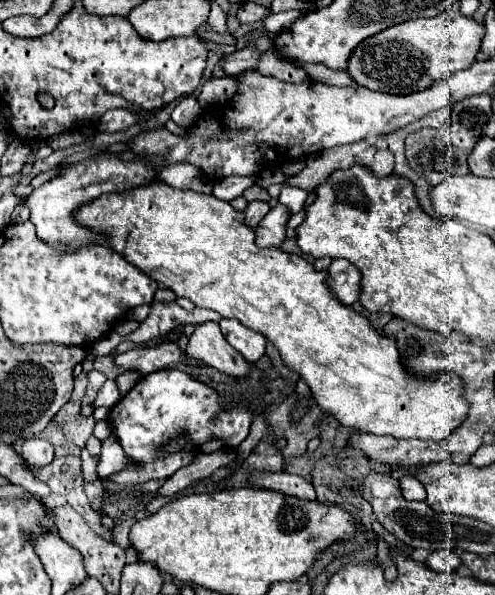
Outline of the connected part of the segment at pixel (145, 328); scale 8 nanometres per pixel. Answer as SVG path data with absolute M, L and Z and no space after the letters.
M153 303L149 317L139 325L137 331L129 335L129 341L143 347L153 339L169 333L179 323L204 323L206 321L220 321L221 316L212 310L195 308L193 311L181 309L177 303Z

